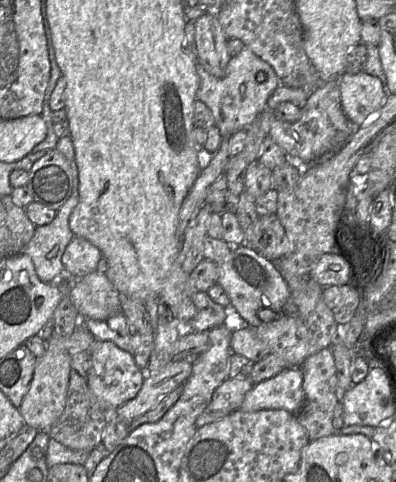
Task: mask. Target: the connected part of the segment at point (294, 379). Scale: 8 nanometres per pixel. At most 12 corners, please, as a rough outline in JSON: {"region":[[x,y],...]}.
{"region":[[301,367],[255,384],[239,410],[284,409],[304,398]]}

